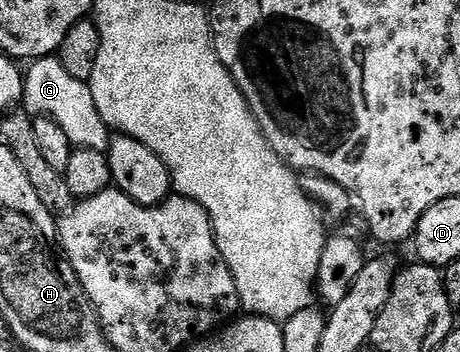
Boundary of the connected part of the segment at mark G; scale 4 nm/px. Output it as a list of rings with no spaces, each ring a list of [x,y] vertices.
[[[46,57],[32,60],[24,72],[22,100],[24,110],[34,117],[48,117],[67,133],[67,141],[74,148],[90,147],[96,151],[105,151],[111,138],[109,126],[99,117],[99,109],[95,109],[95,97],[91,97],[91,89],[86,80],[71,77],[67,69],[57,57]]]

